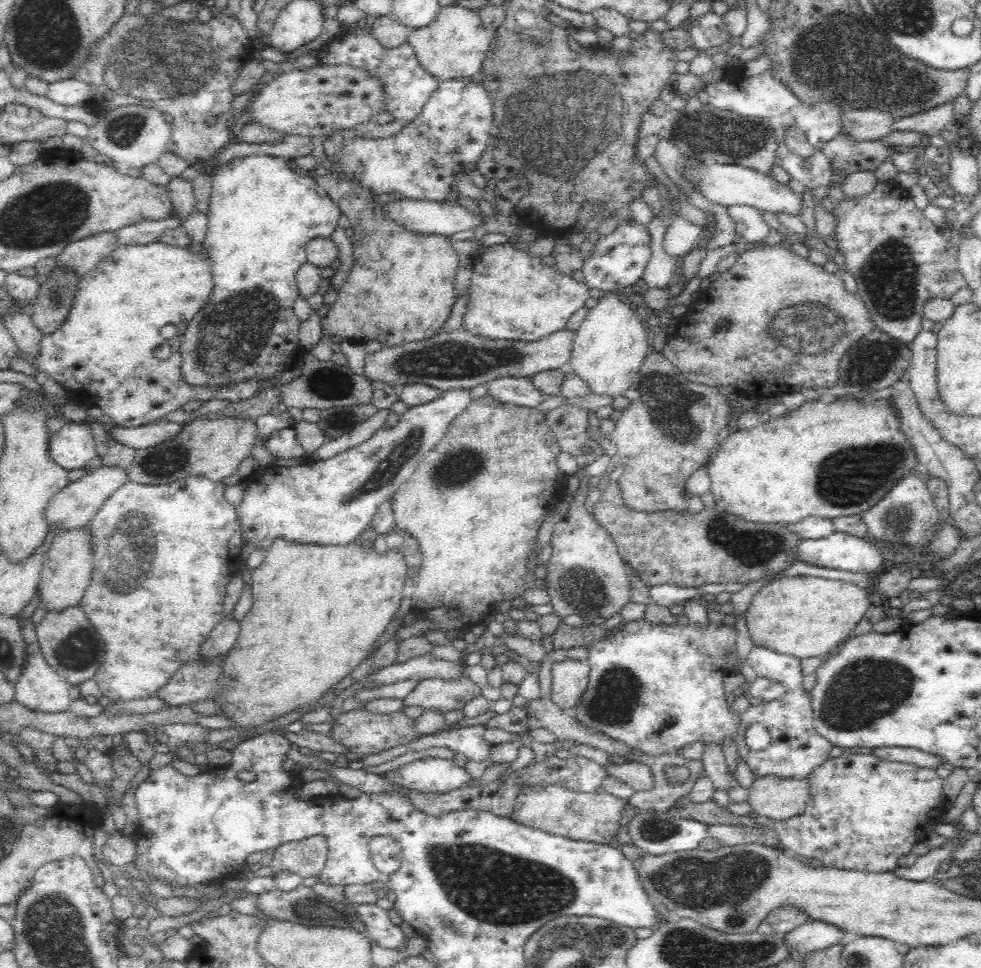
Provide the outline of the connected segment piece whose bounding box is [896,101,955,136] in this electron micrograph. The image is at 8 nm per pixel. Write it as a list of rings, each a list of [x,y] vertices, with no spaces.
[[[954,101],[946,102],[925,112],[901,117],[896,121],[896,131],[910,130],[928,134],[928,136],[940,134],[944,132],[944,127],[953,120],[954,104]]]

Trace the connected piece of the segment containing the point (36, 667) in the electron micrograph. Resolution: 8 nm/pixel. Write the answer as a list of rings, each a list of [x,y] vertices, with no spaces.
[[[18,613],[15,619],[19,622],[20,630],[22,630],[24,640],[27,642],[27,664],[23,667],[23,673],[20,674],[19,678],[16,678],[14,683],[15,700],[37,713],[63,713],[68,710],[73,701],[69,695],[72,684],[48,665],[37,641],[35,623],[31,617],[22,618],[21,613]]]

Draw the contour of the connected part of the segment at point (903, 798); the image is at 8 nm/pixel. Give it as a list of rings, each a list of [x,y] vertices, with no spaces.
[[[842,753],[840,756],[828,759],[818,768],[814,769],[809,775],[809,798],[805,812],[787,818],[783,821],[771,821],[769,827],[774,829],[774,833],[778,835],[782,848],[791,855],[804,856],[804,858],[818,858],[823,866],[833,869],[844,870],[861,870],[868,873],[884,873],[893,871],[896,866],[896,860],[902,855],[910,853],[912,846],[917,842],[925,839],[926,832],[934,831],[934,826],[940,822],[940,814],[944,811],[944,804],[938,800],[938,796],[942,794],[943,778],[936,773],[935,768],[922,768],[913,764],[888,761],[866,753],[849,754]]]

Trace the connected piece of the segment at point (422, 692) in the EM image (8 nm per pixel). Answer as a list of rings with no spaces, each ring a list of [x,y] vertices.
[[[460,652],[460,663],[463,668],[462,675],[458,678],[426,678],[418,681],[406,698],[403,698],[404,706],[420,706],[422,710],[437,708],[440,712],[458,710],[472,700],[474,696],[481,694],[481,687],[476,685],[466,674],[466,659],[468,652]]]

